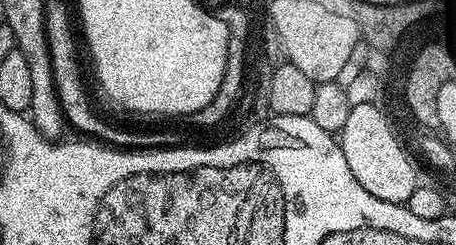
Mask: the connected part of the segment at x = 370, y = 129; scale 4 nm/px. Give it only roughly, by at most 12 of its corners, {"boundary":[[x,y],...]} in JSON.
{"boundary":[[351,109],[339,133],[355,181],[405,205],[418,168],[399,154],[383,115]]}

